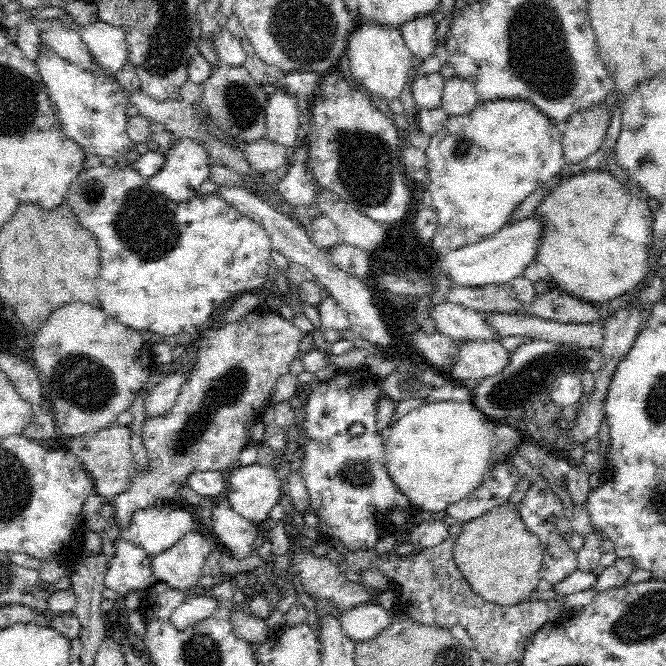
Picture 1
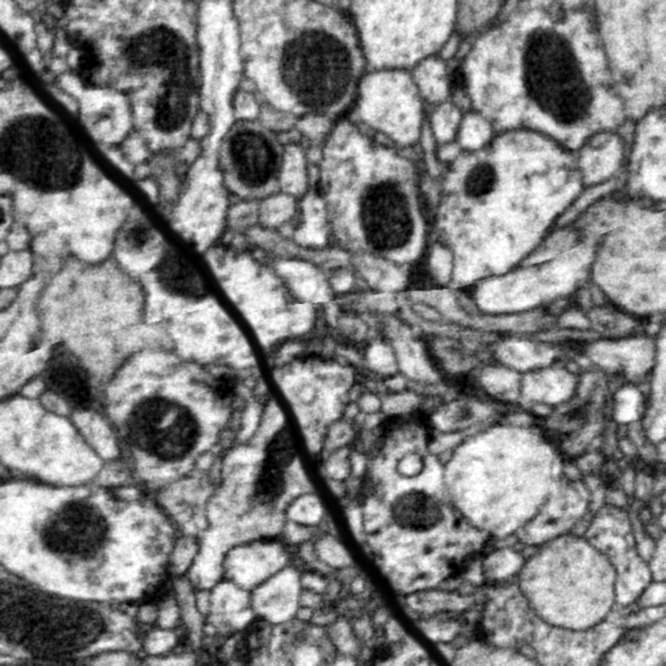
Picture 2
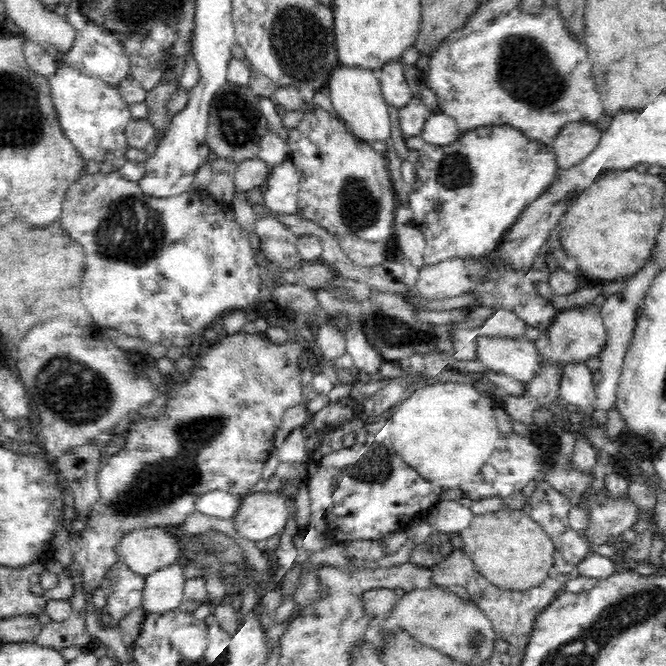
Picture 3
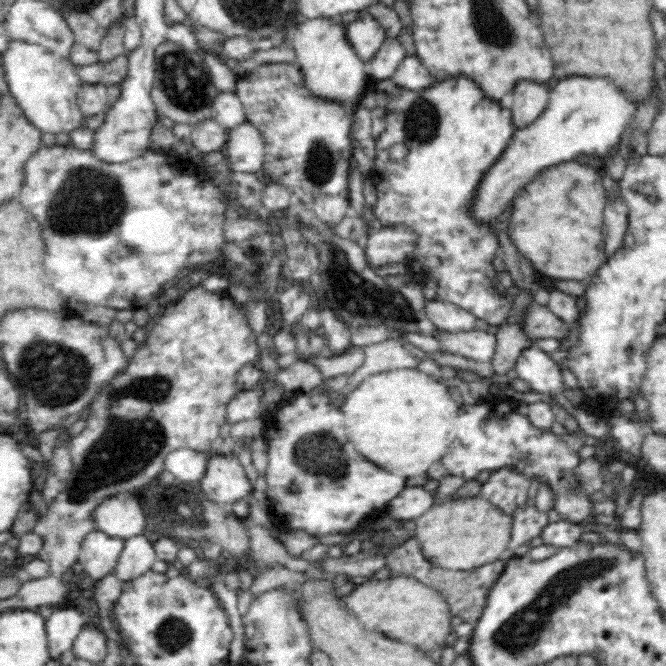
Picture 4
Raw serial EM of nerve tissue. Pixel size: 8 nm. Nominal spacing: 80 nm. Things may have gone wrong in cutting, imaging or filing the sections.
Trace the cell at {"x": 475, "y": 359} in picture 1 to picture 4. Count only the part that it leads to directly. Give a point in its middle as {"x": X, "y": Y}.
{"x": 479, "y": 346}

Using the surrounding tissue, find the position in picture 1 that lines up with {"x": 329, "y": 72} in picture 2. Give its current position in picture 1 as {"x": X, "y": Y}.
{"x": 319, "y": 30}

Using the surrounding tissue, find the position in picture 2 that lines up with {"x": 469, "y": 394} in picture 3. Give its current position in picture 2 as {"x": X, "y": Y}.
{"x": 526, "y": 432}

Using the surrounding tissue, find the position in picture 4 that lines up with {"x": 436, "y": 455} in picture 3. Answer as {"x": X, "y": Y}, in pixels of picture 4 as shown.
{"x": 394, "y": 447}

